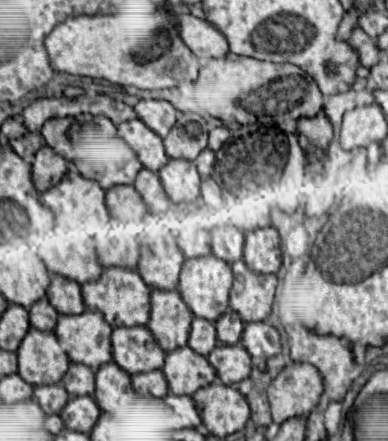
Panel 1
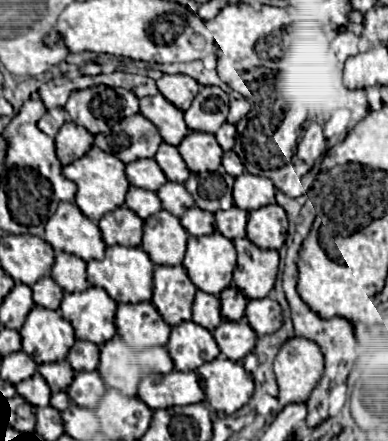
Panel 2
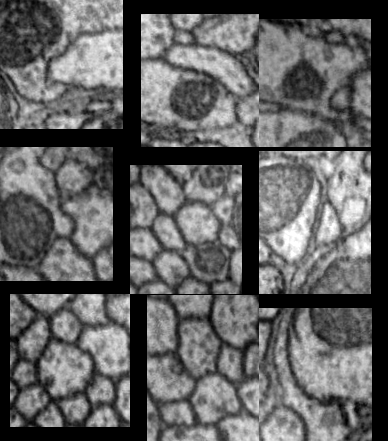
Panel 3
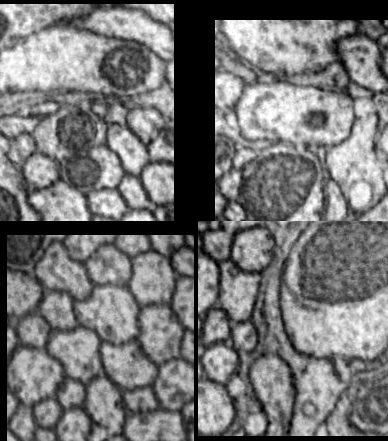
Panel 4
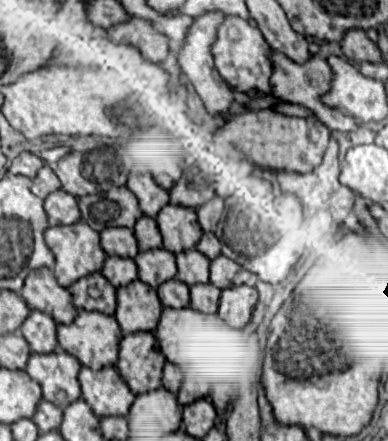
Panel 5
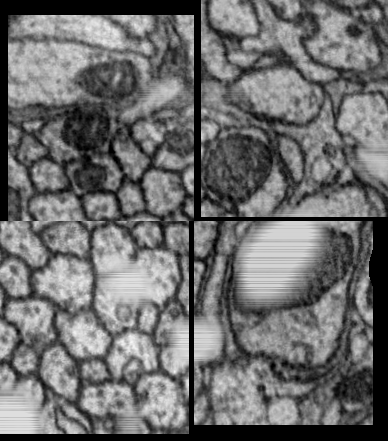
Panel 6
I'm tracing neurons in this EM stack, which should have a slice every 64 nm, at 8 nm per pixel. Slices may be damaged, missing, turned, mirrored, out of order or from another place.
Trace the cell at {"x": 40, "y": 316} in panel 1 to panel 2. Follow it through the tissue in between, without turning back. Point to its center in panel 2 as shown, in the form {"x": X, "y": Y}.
{"x": 47, "y": 293}

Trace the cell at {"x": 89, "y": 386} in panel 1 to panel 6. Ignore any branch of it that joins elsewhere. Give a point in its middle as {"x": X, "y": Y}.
{"x": 25, "y": 361}

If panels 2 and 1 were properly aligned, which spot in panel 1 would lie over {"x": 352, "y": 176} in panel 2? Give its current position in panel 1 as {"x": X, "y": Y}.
{"x": 364, "y": 229}

